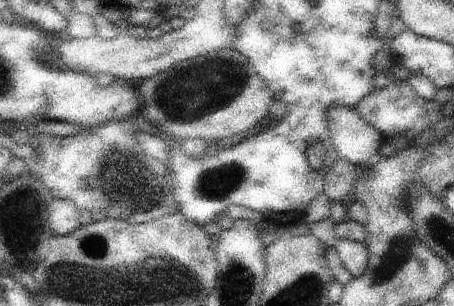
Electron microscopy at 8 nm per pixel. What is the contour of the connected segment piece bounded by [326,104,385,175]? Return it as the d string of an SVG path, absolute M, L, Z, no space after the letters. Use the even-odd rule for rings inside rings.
M334 104L326 112L326 122L339 158L357 166L360 175L371 164L380 160L380 148L385 143L384 136L378 128L368 124L357 110Z

